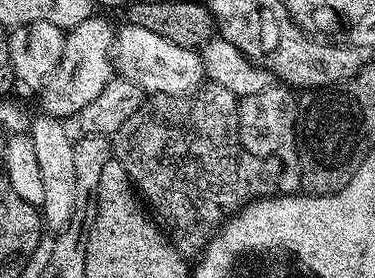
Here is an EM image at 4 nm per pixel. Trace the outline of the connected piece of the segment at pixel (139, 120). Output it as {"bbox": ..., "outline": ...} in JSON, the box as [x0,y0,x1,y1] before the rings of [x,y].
{"bbox":[111,87,277,257],"outline":[[[207,87],[201,95],[189,99],[155,94],[147,107],[136,111],[135,117],[111,137],[113,158],[125,165],[125,173],[129,173],[142,202],[184,257],[202,256],[232,216],[256,200],[274,196],[277,191],[277,179],[267,168],[270,167],[268,160],[258,159],[253,153],[245,153],[237,147],[235,108],[238,103],[233,103],[233,98],[225,87]]]}

